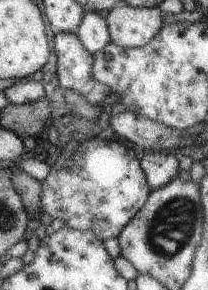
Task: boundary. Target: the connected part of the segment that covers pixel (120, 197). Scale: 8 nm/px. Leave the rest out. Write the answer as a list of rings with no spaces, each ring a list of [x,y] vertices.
[[[86,137],[78,141],[73,156],[63,157],[41,182],[41,211],[62,219],[69,228],[92,231],[104,241],[120,235],[146,203],[151,190],[132,148],[121,140]]]

